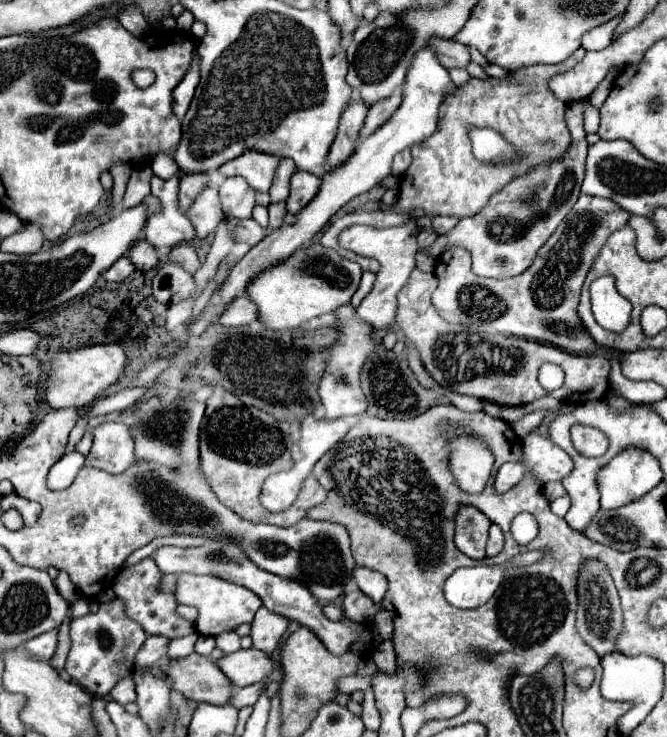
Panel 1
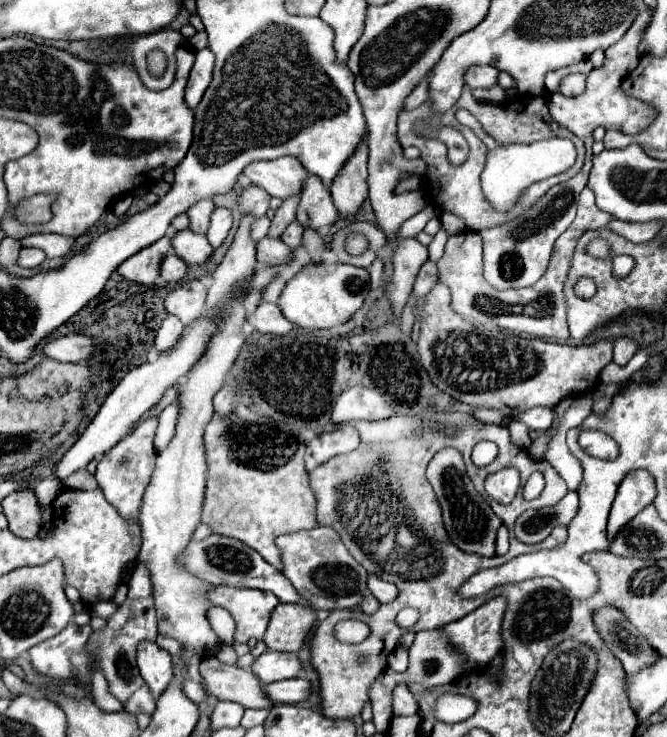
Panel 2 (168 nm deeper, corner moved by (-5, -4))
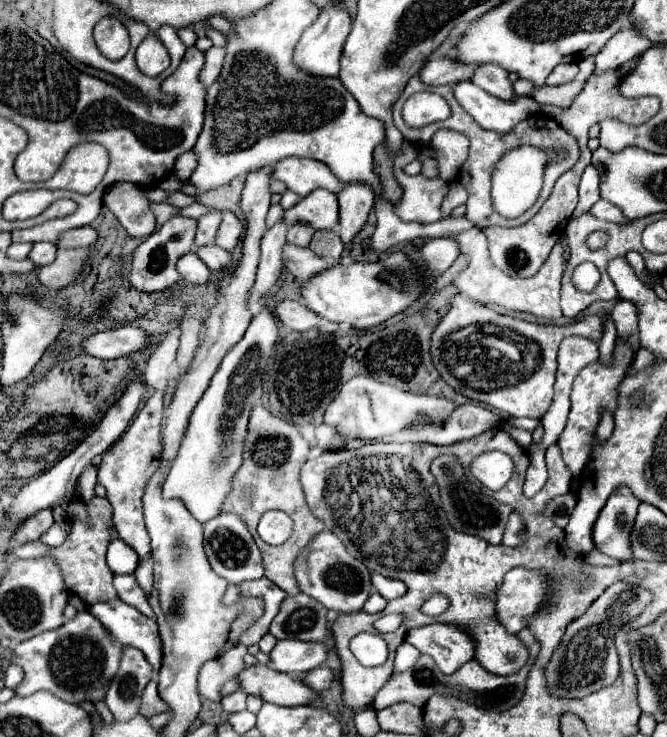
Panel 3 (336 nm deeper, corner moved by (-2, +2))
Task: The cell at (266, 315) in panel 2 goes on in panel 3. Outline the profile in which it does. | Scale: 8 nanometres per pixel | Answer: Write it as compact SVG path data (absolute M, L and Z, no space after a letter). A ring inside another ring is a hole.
M282 300L274 306L274 316L290 330L310 330L314 326L320 324L320 318L314 316L314 312L306 310L306 306L302 302L294 302L294 300Z

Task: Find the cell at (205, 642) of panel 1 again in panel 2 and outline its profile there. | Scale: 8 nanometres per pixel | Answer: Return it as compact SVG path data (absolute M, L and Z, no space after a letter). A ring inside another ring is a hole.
M223 644L223 646L219 648L219 652L217 652L215 658L221 660L221 662L225 662L225 664L235 664L235 662L237 662L237 654L235 654L233 646L227 646L227 644Z

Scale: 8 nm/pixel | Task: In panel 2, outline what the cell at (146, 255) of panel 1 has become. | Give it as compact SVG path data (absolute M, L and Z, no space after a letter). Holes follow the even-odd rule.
M169 254L161 264L161 282L163 284L181 282L185 280L187 272L189 272L189 266L177 254Z

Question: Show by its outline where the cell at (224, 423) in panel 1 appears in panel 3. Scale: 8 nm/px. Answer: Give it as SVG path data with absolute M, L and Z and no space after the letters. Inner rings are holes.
M256 406L250 412L248 436L244 440L244 456L242 456L244 462L242 462L240 470L232 476L232 490L228 492L224 506L222 506L222 512L236 514L246 522L250 534L254 536L254 540L262 552L266 578L272 580L276 586L280 586L288 594L300 592L298 584L294 580L294 574L292 574L294 558L310 542L310 538L314 538L314 534L324 530L324 522L318 520L312 514L310 506L306 504L302 484L300 484L300 468L308 458L308 450L310 450L308 442L302 438L302 434L298 432L298 428L294 424L270 414L262 406ZM268 510L282 510L294 520L292 536L280 546L270 546L270 544L262 542L256 532L256 524L258 524L260 516Z

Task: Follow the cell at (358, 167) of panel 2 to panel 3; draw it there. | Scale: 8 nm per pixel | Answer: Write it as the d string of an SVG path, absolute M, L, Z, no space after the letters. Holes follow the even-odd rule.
M346 184L340 192L336 192L340 204L340 220L336 232L340 234L344 244L350 244L352 238L364 226L372 206L374 206L374 192L368 184Z

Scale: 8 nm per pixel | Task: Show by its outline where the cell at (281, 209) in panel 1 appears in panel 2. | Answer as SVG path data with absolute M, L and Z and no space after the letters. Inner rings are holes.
M293 220L289 226L287 226L287 230L283 232L283 236L281 236L281 240L291 248L291 250L297 250L299 246L301 246L301 238L303 238L303 226L297 222L297 220Z

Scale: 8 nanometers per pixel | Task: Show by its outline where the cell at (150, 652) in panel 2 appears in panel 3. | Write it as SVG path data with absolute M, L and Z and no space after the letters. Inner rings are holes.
M114 598L108 602L98 602L88 606L88 612L96 616L108 632L120 642L130 644L146 656L148 664L158 672L162 666L162 640L154 620L146 618L142 612Z

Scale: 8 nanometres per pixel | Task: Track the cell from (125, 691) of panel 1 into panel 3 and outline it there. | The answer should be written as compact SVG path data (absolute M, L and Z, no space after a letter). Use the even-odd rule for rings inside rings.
M156 678L150 680L150 684L144 688L142 692L142 706L140 706L140 714L150 718L152 714L160 714L160 712L166 712L166 704L160 700L158 692L156 692Z

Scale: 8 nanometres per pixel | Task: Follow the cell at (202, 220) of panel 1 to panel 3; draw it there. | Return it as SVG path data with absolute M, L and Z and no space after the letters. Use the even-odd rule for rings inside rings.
M228 210L222 212L222 222L218 226L218 232L216 232L216 244L224 250L232 250L234 244L238 242L238 238L242 236L244 232L244 224Z

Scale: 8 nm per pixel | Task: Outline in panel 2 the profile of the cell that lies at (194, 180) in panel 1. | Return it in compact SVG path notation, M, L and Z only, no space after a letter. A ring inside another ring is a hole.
M199 200L195 206L191 206L187 210L187 216L191 220L191 230L197 232L197 234L207 234L209 230L209 218L211 218L211 212L213 212L215 204L213 200Z

